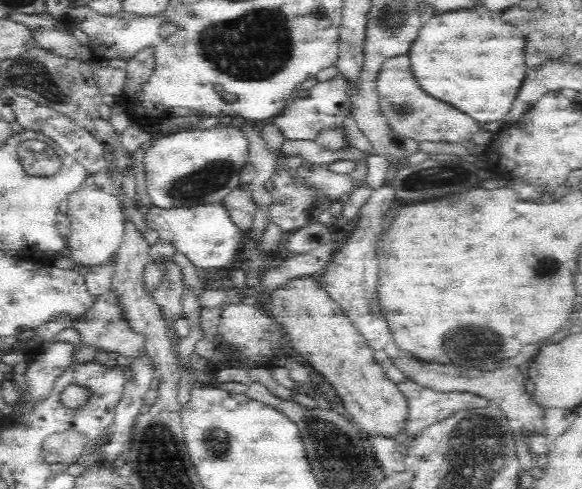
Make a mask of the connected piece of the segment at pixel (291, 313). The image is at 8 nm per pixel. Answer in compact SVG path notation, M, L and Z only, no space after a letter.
M302 276L290 279L284 286L272 291L271 316L282 329L285 343L298 352L304 363L313 371L315 377L326 379L341 398L345 411L353 422L364 430L367 438L399 438L407 424L408 401L399 385L384 374L386 363L379 364L374 359L373 348L364 339L363 334L352 325L350 319L342 312L336 301L323 289L319 277Z

